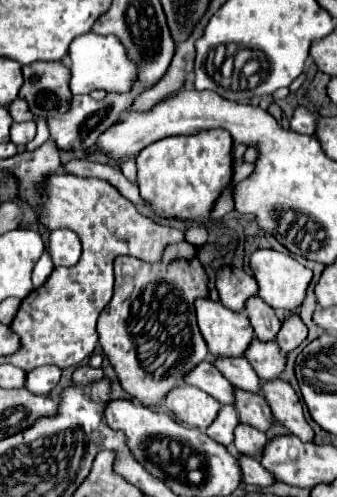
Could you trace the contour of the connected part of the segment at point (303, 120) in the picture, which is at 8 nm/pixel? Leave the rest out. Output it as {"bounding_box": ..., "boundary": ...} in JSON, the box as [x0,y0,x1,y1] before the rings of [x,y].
{"bounding_box":[290,107,320,135],"boundary":[[[298,107],[294,111],[292,121],[290,121],[290,129],[296,133],[302,133],[302,135],[314,135],[318,119],[320,119],[320,115],[316,111],[308,111],[306,107]]]}

